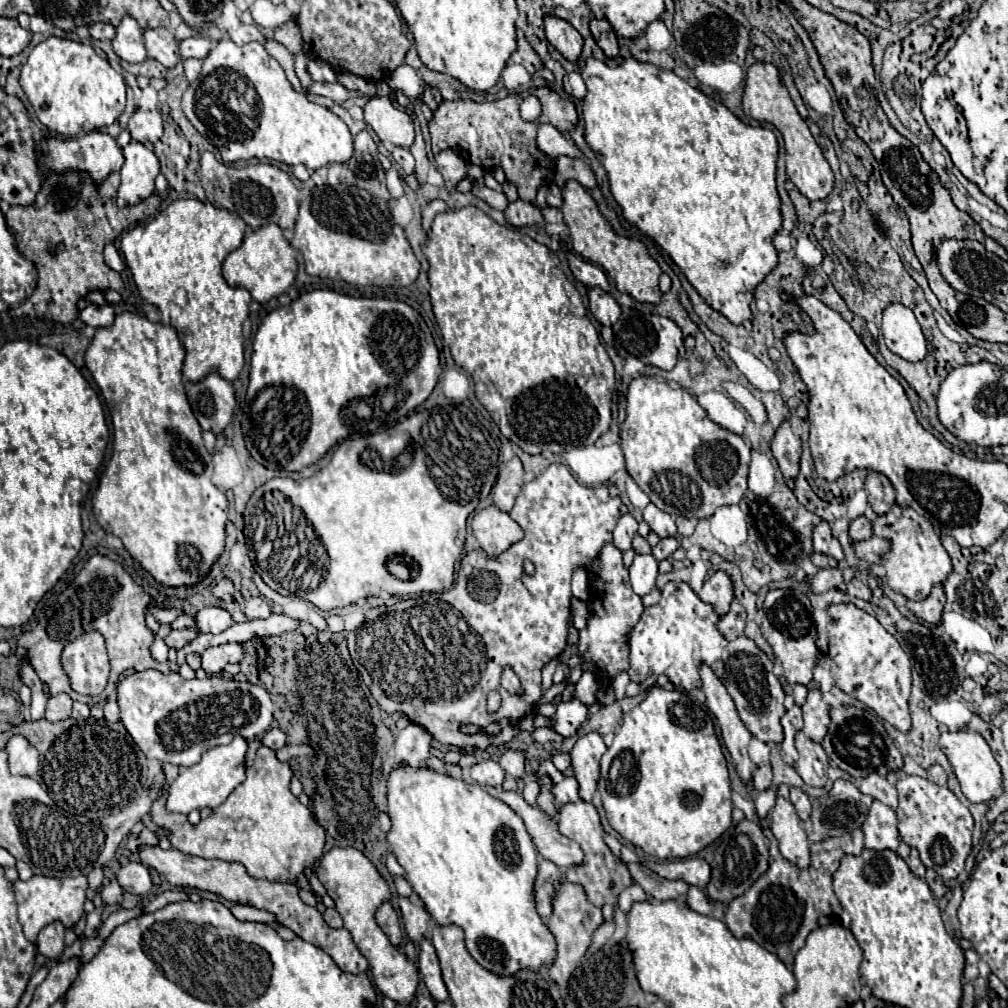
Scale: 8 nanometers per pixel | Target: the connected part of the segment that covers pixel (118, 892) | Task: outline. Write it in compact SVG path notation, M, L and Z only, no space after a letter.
M112 880L112 882L102 890L102 900L104 900L104 904L108 904L108 906L122 902L122 888L118 886L116 880Z

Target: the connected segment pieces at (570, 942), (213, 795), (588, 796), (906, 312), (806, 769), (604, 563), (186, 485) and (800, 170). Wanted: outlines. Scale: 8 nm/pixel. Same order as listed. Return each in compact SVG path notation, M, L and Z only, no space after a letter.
M562 882L558 892L556 892L556 900L554 900L554 912L548 920L548 928L556 938L556 946L558 946L558 954L552 966L548 966L548 976L552 978L552 982L556 982L560 988L564 988L572 976L572 972L576 970L576 966L580 964L582 956L588 952L590 944L592 944L592 936L596 932L596 928L604 924L604 916L602 910L592 906L586 900L586 894L580 886L570 884L570 882Z
M234 738L226 746L214 746L206 750L198 764L180 770L180 776L174 780L170 788L166 808L170 812L188 814L190 810L216 808L224 804L226 798L232 794L232 790L246 778L246 754L248 754L248 742L244 738Z
M596 732L582 736L570 752L574 778L580 784L580 800L584 802L592 802L592 796L598 788L600 758L604 752L606 752L606 746Z
M890 304L884 310L882 336L890 352L908 362L920 362L926 356L926 338L914 312L902 304Z
M802 732L796 734L796 750L800 758L796 760L794 768L800 778L816 788L824 788L828 782L826 771L829 767L828 756L820 743L806 738Z
M610 542L598 554L600 570L594 576L594 582L600 586L602 608L594 608L588 618L586 630L580 630L576 650L580 654L582 670L600 670L596 672L602 680L614 680L616 674L628 670L628 634L634 630L636 622L642 616L644 604L638 594L634 594L628 582L628 570L622 564L622 552Z
M136 314L116 316L112 328L98 328L86 350L86 366L102 390L110 406L114 426L112 458L100 478L92 498L96 522L106 534L122 540L128 554L162 586L196 586L212 570L226 546L228 500L222 490L212 484L212 456L204 448L202 430L188 404L182 368L184 346L172 326L152 324Z
M754 62L746 72L746 84L744 84L744 96L742 96L742 110L748 118L770 122L774 128L780 130L784 136L784 148L786 148L786 174L788 180L794 182L794 186L810 200L824 200L834 184L834 174L822 154L822 150L816 146L806 122L800 118L786 86L782 84L782 78L778 74L778 68L768 62Z

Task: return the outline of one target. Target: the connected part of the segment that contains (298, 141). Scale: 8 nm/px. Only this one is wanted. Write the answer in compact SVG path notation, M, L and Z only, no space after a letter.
M218 42L204 58L200 76L184 92L182 108L192 126L220 150L224 162L268 158L318 170L332 162L346 162L354 152L348 126L328 108L298 94L282 66L258 42L246 46Z

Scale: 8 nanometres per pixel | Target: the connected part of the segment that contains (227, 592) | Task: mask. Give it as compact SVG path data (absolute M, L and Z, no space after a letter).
M224 578L224 580L218 581L211 590L213 595L216 595L216 598L228 601L232 599L234 593L234 585L231 580Z

